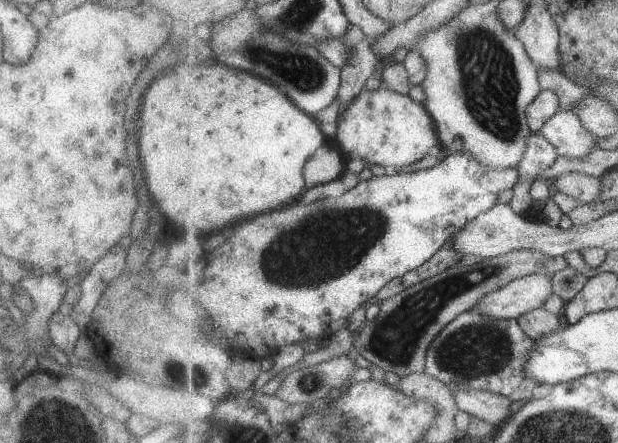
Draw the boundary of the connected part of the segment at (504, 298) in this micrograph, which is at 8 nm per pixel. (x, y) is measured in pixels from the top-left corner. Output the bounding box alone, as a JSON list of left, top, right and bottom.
[475,274,552,319]

